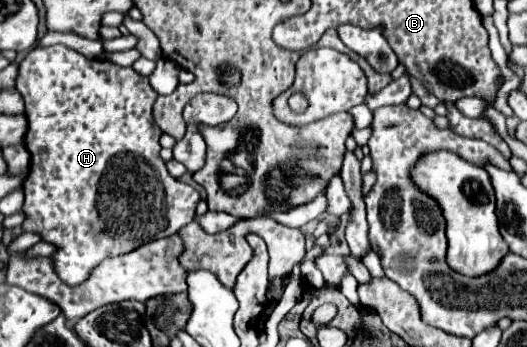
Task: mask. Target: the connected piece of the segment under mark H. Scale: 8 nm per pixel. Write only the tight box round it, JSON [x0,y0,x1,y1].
[16,45,201,285]

